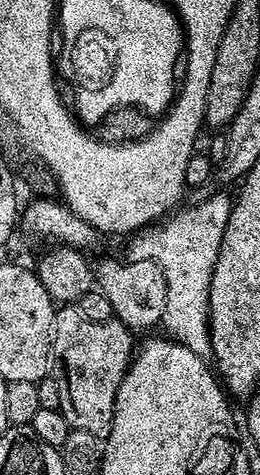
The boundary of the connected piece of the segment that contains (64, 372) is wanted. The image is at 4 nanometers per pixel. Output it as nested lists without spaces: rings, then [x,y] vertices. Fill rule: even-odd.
[[[73,305],[56,308],[51,359],[59,381],[61,412],[67,417],[70,428],[91,433],[102,441],[109,438],[117,390],[135,354],[133,335],[134,332],[120,321],[91,321]]]

